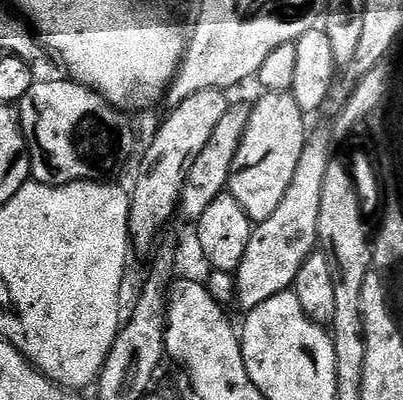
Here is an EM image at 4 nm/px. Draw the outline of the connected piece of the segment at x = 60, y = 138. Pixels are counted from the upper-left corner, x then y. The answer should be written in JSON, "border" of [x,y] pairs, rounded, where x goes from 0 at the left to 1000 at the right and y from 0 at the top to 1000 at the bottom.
{"border":[[[169,195],[84,205],[77,225],[57,235],[47,263],[52,333],[72,378],[72,425],[94,460],[184,460],[191,450],[258,453],[290,430],[320,400],[330,380],[330,320],[318,310],[313,283],[273,268],[261,248],[223,220]]]}

